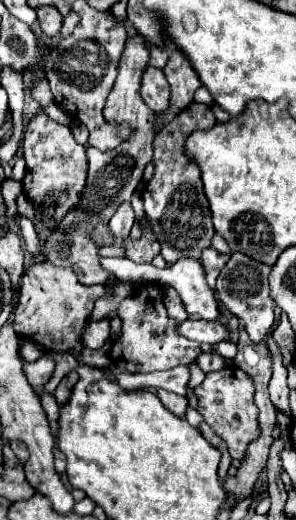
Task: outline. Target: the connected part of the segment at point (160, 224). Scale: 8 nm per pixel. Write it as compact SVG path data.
M190 103L186 111L182 111L172 123L168 123L154 139L152 161L156 165L156 171L146 189L142 191L142 199L150 229L162 247L160 255L168 263L176 263L182 257L200 259L202 251L212 243L214 227L208 199L202 191L198 167L184 153L184 141L194 129L210 129L214 123L216 119L208 105Z

